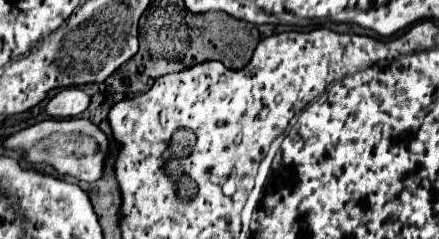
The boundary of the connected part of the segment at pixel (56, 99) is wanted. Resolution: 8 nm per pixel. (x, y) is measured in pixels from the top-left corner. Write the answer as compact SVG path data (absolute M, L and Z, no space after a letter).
M70 87L62 89L48 101L46 113L50 117L76 117L82 111L86 111L88 105L90 105L90 95L84 93L82 89Z

